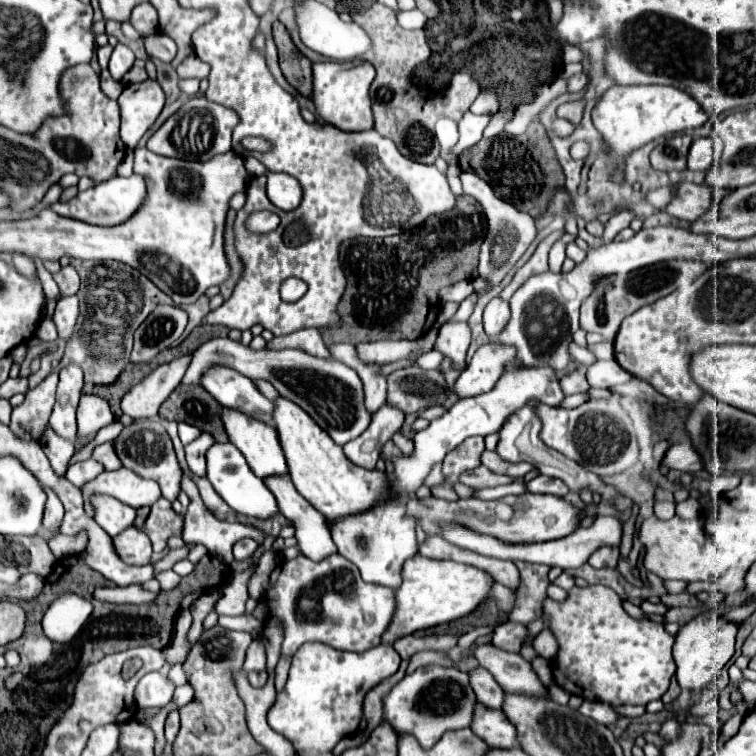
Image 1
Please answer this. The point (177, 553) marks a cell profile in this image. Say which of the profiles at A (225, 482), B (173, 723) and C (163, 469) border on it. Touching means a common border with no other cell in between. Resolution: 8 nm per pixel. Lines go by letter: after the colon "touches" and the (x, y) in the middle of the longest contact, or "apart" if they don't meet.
A: apart
B: apart
C: apart

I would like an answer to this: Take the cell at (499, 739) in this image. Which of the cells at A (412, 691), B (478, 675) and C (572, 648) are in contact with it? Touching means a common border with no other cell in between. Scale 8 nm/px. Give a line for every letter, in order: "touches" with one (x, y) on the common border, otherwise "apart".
A: touches (473, 714)
B: touches (489, 707)
C: apart

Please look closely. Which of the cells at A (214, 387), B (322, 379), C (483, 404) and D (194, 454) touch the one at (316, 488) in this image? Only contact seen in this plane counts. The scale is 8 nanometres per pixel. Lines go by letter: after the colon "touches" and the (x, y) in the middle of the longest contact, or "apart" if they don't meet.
A: touches (273, 412)
B: touches (312, 419)
C: touches (368, 507)
D: apart

